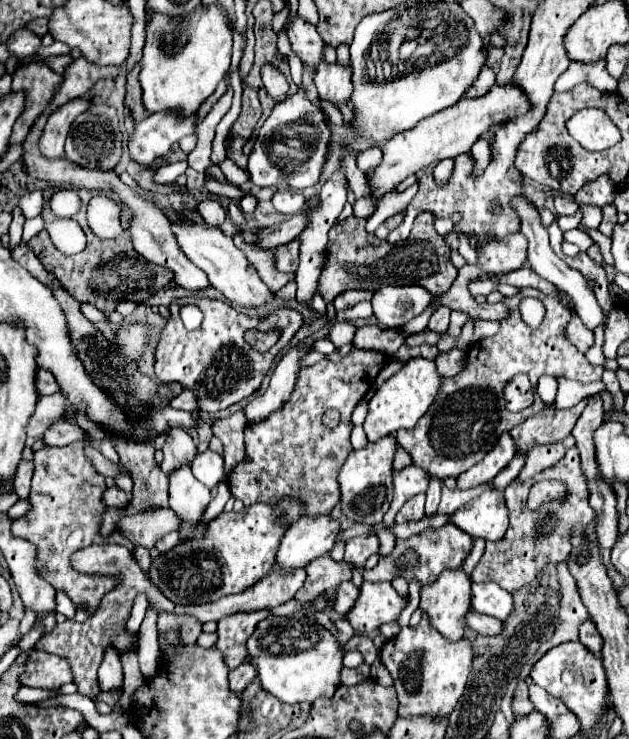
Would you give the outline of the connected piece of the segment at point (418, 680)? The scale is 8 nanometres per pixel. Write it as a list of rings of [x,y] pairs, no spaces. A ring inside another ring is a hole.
[[[421,619],[417,629],[403,627],[395,639],[389,639],[381,649],[381,661],[389,669],[393,677],[393,685],[399,695],[399,715],[401,717],[419,717],[431,715],[435,719],[447,717],[467,683],[467,675],[471,671],[473,651],[469,641],[461,639],[457,643],[445,643],[433,627],[429,627],[429,619]],[[447,693],[449,693],[449,709],[447,709]]]

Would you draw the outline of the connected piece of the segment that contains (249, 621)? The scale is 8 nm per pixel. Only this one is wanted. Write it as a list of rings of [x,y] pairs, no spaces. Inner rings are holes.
[[[251,611],[221,619],[221,623],[217,625],[217,641],[213,647],[221,651],[229,669],[235,669],[245,661],[245,641],[253,633],[253,627],[265,617],[269,617],[269,611]]]

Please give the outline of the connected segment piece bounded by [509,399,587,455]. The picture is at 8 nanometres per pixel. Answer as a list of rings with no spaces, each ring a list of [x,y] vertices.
[[[583,399],[581,403],[577,403],[575,407],[567,409],[567,411],[545,411],[541,415],[533,415],[533,419],[527,419],[525,423],[513,427],[513,431],[509,431],[509,435],[513,437],[515,445],[517,445],[517,455],[519,453],[527,453],[531,451],[535,445],[549,445],[549,443],[557,443],[561,439],[565,439],[571,429],[573,423],[577,421],[577,415],[581,415],[583,407],[585,407],[587,399]]]

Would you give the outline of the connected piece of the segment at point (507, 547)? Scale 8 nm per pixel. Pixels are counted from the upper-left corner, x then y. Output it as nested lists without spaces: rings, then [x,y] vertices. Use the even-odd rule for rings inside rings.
[[[571,447],[557,465],[541,471],[537,477],[529,481],[513,481],[505,489],[505,505],[509,511],[511,529],[507,529],[501,541],[497,543],[487,541],[485,553],[473,571],[473,581],[495,581],[499,587],[507,591],[515,591],[517,587],[531,583],[547,563],[561,563],[569,557],[569,523],[575,523],[579,519],[589,523],[589,519],[595,517],[595,511],[589,505],[589,487],[587,487],[585,473],[581,471],[581,459],[579,459],[577,447]],[[539,479],[565,481],[571,489],[571,497],[565,503],[553,501],[543,505],[539,511],[529,511],[527,495],[529,495],[531,483]]]

